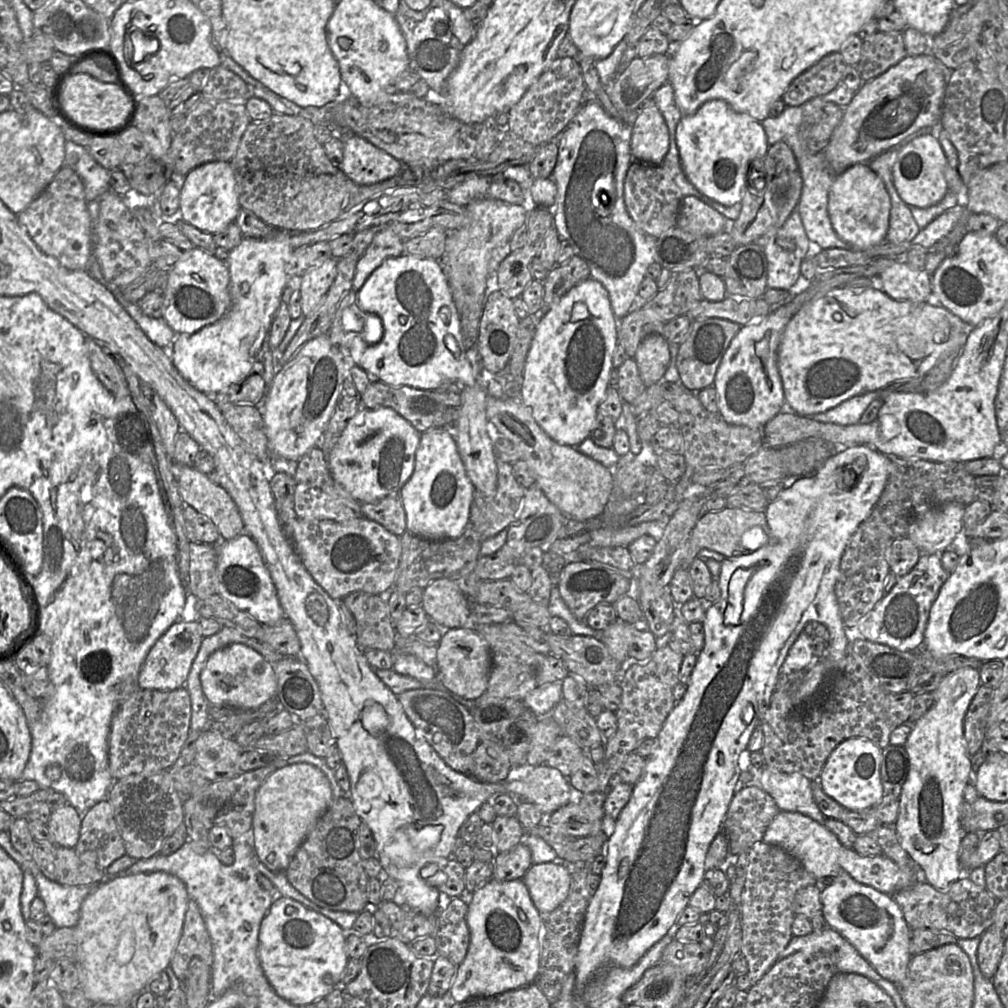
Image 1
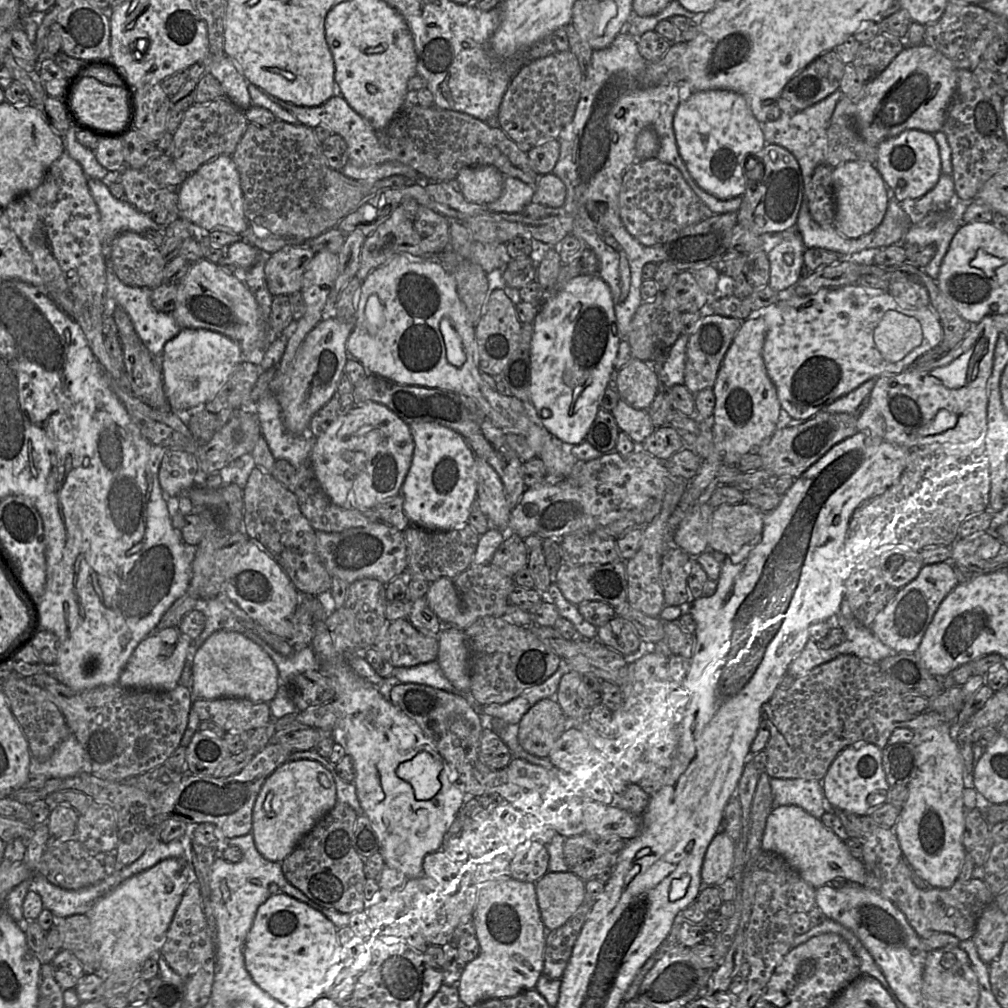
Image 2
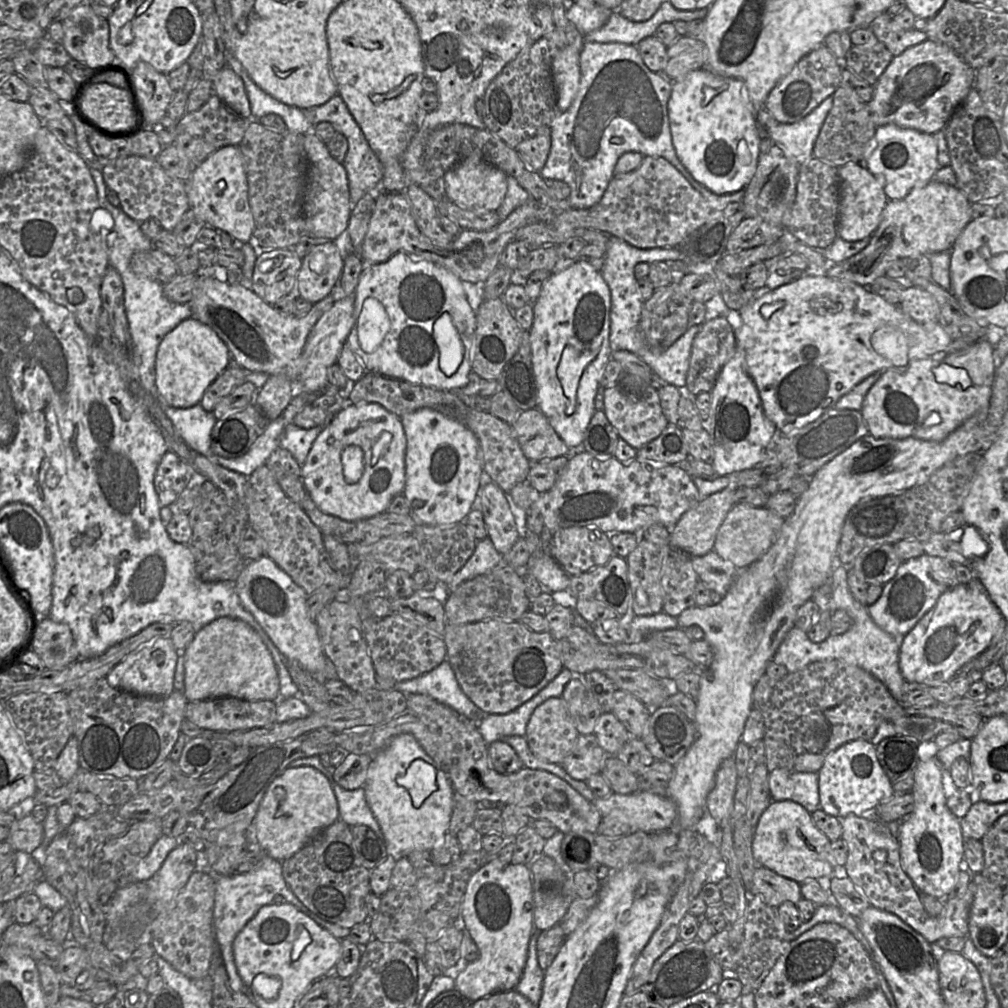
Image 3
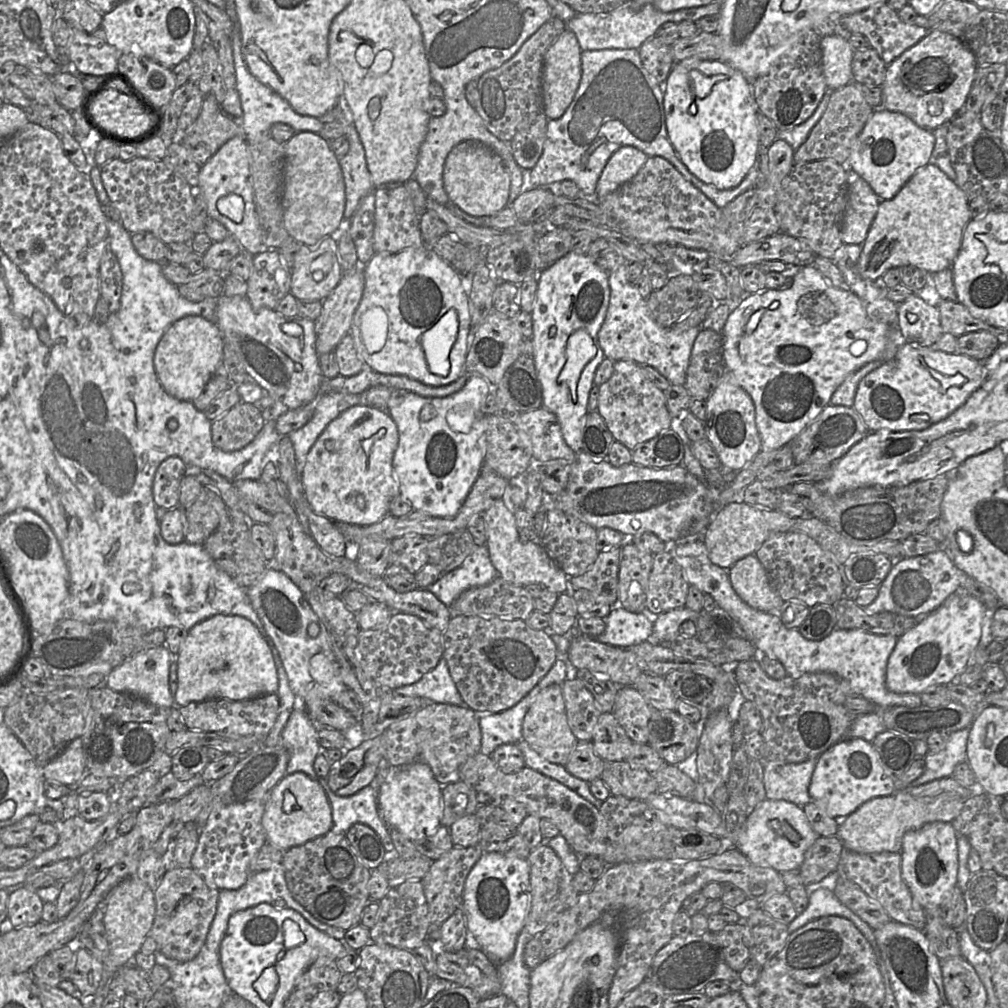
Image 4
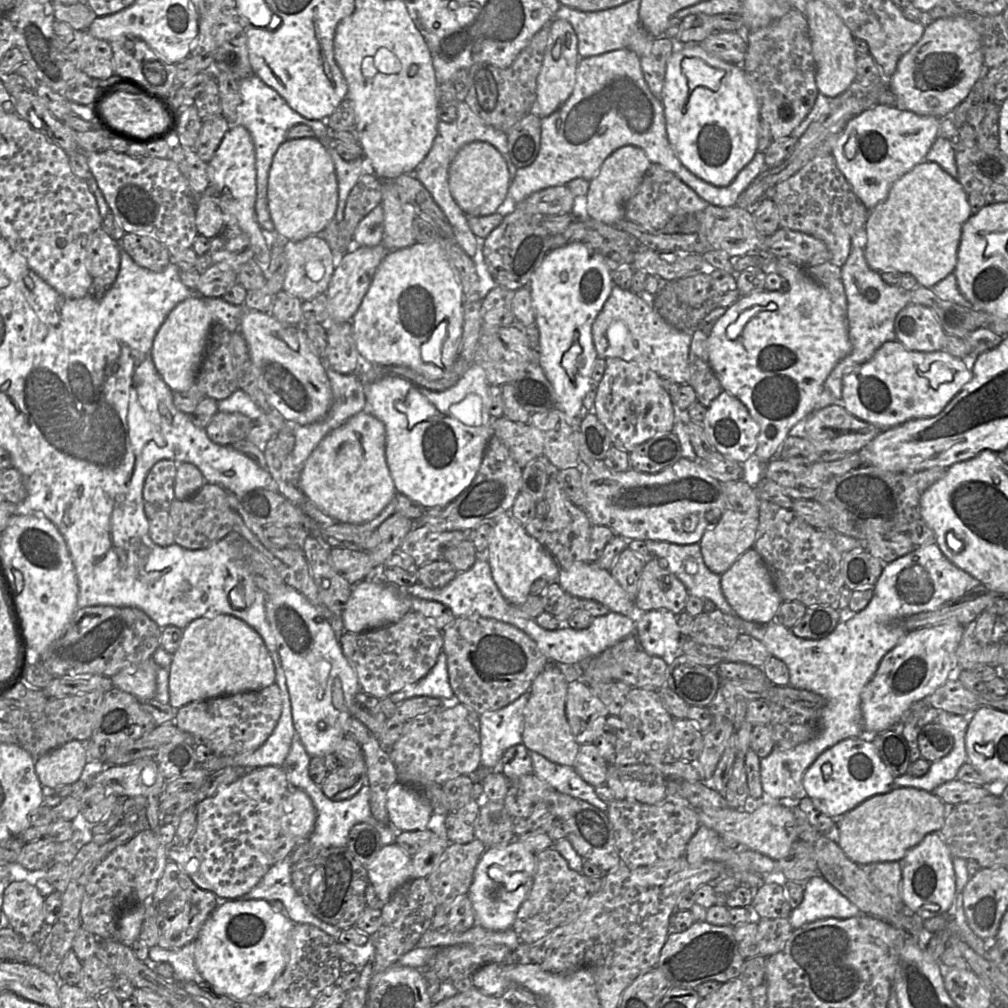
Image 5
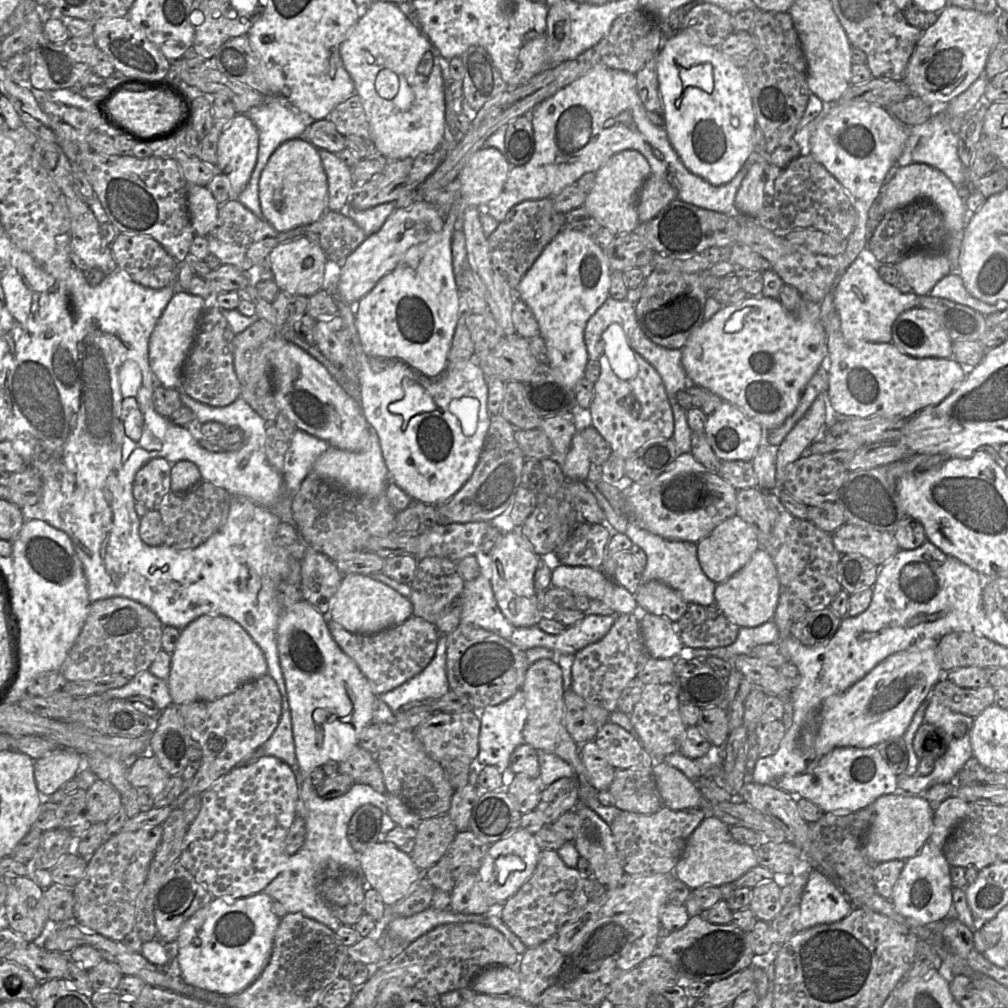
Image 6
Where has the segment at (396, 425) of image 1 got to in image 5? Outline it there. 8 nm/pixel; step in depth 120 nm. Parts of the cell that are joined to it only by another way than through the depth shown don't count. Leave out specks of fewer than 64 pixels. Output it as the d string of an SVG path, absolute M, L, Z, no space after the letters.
M362 411L332 430L319 442L306 460L300 482L306 499L337 522L364 524L376 518L397 494L386 462L384 424L371 412Z

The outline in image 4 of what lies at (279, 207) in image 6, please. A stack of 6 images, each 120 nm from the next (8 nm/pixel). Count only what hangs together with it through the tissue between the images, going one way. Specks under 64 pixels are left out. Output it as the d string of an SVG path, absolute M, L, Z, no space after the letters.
M297 132L284 144L282 208L284 226L289 236L300 244L313 245L330 237L339 227L345 209L345 184L336 158L326 141L318 133Z

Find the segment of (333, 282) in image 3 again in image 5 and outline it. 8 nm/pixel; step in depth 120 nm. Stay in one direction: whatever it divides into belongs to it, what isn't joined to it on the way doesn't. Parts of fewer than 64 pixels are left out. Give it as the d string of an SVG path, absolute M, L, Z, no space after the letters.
M311 235L302 240L289 240L284 245L284 254L288 267L282 291L302 301L327 292L335 267L333 254L324 239Z

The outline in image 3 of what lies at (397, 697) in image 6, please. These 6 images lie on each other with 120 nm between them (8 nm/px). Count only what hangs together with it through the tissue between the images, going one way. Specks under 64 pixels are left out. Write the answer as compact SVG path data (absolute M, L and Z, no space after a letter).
M447 660L414 679L397 682L393 689L403 694L429 696L478 723L488 715L479 709L462 691Z

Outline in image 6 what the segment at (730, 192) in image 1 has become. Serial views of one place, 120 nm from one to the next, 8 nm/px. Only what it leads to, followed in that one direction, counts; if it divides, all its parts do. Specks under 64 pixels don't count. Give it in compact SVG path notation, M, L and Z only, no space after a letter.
M682 29L676 31L672 37L664 39L661 48L656 55L656 64L659 90L664 108L665 129L674 150L677 152L683 164L692 173L700 176L710 184L724 185L730 182L753 155L754 131L756 128L753 102L742 69L726 57L718 47L707 46L701 43L697 36L691 31L683 31Z

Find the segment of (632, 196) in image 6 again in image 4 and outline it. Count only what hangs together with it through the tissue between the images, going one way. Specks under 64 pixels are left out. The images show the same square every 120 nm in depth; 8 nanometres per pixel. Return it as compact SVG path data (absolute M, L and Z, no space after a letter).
M635 147L619 148L613 153L601 173L596 185L595 196L600 199L632 180L647 159L648 156Z

